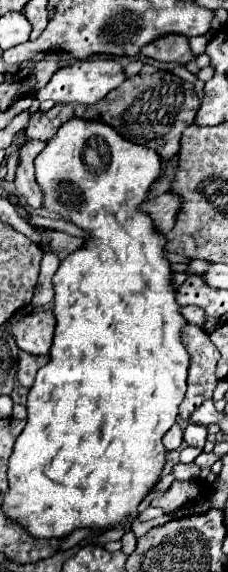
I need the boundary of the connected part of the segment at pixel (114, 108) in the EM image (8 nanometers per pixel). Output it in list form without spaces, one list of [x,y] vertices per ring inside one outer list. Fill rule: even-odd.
[[[145,64],[139,74],[127,78],[121,88],[115,88],[113,92],[109,92],[109,96],[105,96],[105,100],[99,100],[97,104],[55,104],[49,112],[33,112],[25,134],[29,138],[47,142],[49,136],[53,136],[53,132],[57,132],[57,128],[75,114],[79,118],[107,122],[117,128],[117,132],[121,132],[121,136],[125,136],[127,140],[153,148],[161,158],[171,158],[179,152],[181,132],[189,124],[193,124],[199,106],[201,102],[193,90],[193,84],[167,70]]]

